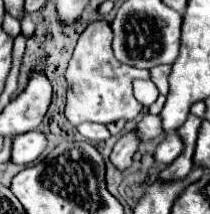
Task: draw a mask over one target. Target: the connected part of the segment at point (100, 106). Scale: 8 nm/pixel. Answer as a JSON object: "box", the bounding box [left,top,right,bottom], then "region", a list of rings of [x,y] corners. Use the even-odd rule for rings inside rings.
{"box":[65,21,149,127],"region":[[[95,21],[81,33],[79,43],[73,51],[73,57],[69,61],[69,69],[65,75],[67,83],[69,83],[65,115],[75,127],[85,121],[95,121],[95,123],[103,123],[103,125],[119,121],[119,119],[133,121],[139,117],[139,113],[143,109],[143,105],[133,97],[133,81],[149,79],[149,71],[119,63],[113,57],[111,39],[113,39],[113,31],[111,31],[109,23]]]}

